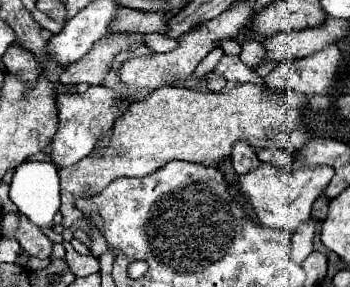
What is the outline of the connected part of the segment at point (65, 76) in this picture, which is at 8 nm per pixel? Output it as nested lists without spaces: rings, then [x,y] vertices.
[[[109,34],[107,40],[99,40],[97,44],[93,44],[93,48],[77,62],[69,64],[63,74],[59,76],[61,84],[103,84],[103,78],[107,76],[107,72],[111,70],[113,58],[115,54],[119,54],[121,50],[129,50],[135,48],[141,42],[141,34]]]

